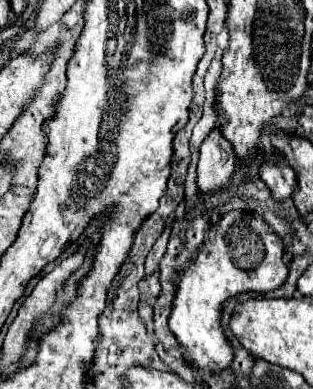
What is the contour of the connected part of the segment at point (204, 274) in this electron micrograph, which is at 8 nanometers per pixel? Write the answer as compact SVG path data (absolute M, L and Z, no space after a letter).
M230 211L218 221L216 233L210 233L196 261L178 279L178 291L168 319L174 337L196 367L208 371L230 367L234 351L230 351L222 329L222 305L240 293L268 293L282 287L288 279L288 267L282 255L282 239L274 235L260 215Z

